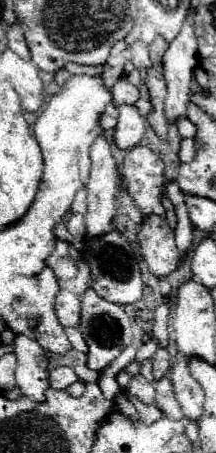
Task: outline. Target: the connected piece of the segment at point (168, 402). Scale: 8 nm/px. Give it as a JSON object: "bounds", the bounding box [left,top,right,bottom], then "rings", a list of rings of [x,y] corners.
{"bounds":[154,377,182,419],"rings":[[[162,377],[160,381],[154,383],[156,385],[156,407],[170,419],[182,419],[182,407],[178,405],[174,391],[172,391],[172,383],[168,377]]]}

